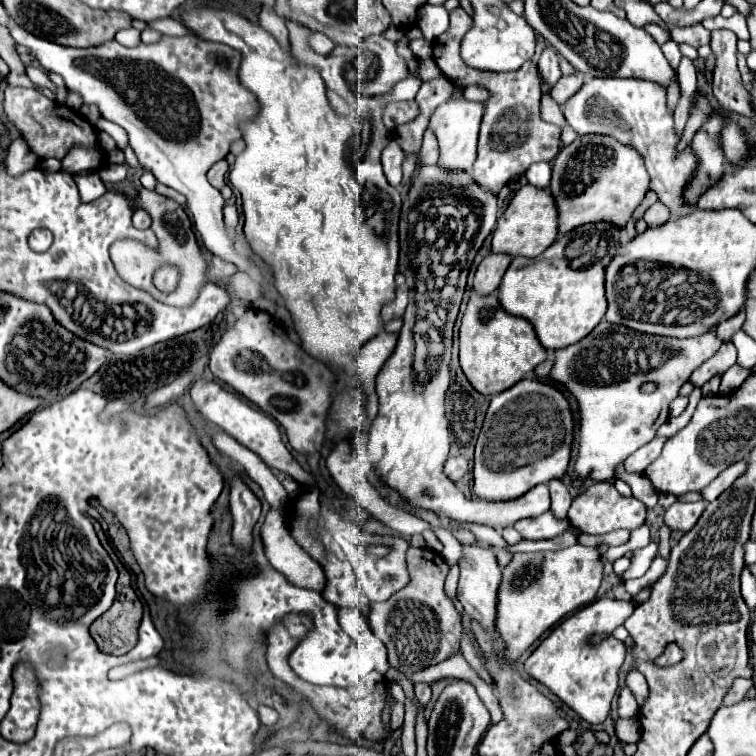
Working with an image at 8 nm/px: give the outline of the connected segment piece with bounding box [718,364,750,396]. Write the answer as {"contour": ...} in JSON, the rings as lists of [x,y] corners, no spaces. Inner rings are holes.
{"contour":[[[734,364],[730,370],[726,370],[726,372],[724,372],[718,394],[720,394],[720,396],[728,396],[728,394],[736,392],[736,390],[740,388],[740,384],[748,378],[748,374],[750,374],[748,370],[744,370],[744,368],[740,368],[738,364]]]}

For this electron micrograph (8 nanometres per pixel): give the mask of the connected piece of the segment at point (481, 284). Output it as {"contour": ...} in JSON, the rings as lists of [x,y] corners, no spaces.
{"contour":[[[488,254],[474,276],[474,290],[478,294],[492,294],[494,290],[498,290],[504,272],[508,270],[512,258],[508,258],[508,254]]]}

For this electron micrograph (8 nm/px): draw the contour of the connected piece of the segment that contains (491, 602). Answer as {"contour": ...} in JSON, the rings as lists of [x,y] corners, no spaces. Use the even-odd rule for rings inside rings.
{"contour":[[[476,542],[462,544],[462,558],[460,558],[458,566],[460,566],[458,600],[464,606],[464,612],[470,618],[476,618],[478,622],[482,622],[482,626],[486,626],[488,630],[492,630],[494,618],[496,618],[496,590],[498,590],[498,584],[502,578],[494,550],[488,546],[476,544]]]}

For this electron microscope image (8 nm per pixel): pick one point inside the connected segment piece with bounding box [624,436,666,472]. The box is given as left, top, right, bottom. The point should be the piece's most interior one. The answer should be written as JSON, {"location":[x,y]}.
{"location":[643,456]}

